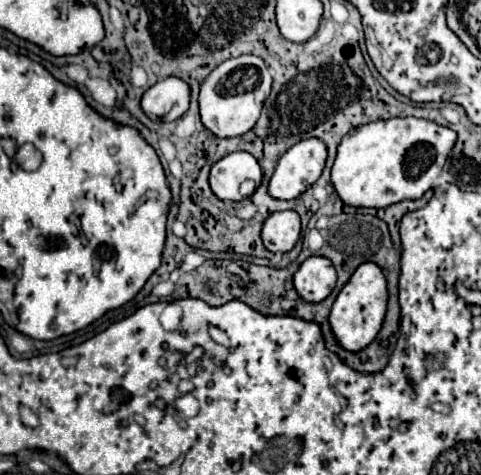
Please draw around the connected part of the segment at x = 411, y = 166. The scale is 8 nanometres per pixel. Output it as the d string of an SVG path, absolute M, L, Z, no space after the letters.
M390 118L354 128L338 146L332 184L344 204L386 208L400 200L422 198L434 186L458 134L424 118Z

